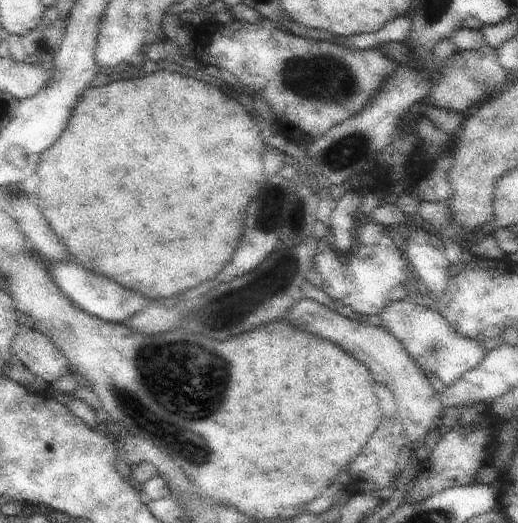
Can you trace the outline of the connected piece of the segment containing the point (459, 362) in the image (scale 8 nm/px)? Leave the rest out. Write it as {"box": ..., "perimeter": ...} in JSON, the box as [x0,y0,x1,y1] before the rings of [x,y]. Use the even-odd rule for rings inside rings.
{"box":[376,299,485,387],"perimeter":[[[413,299],[392,301],[379,313],[376,322],[402,343],[409,357],[418,364],[426,377],[434,375],[446,387],[451,386],[468,370],[474,369],[485,354],[481,343],[455,332],[438,310],[418,305]]]}

